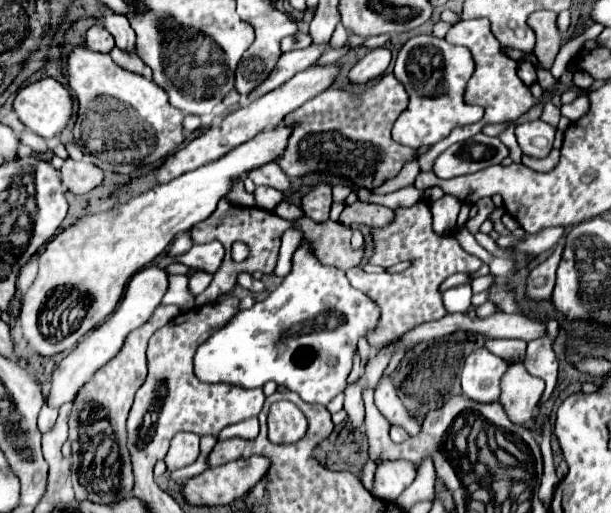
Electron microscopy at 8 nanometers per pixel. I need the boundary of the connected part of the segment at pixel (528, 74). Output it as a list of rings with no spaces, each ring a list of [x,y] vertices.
[[[527,59],[519,61],[519,67],[517,67],[517,75],[519,79],[523,79],[525,85],[531,85],[535,79],[537,79],[537,73],[535,73],[535,65]]]

